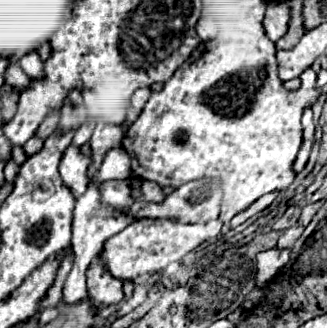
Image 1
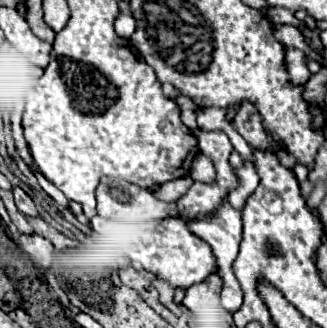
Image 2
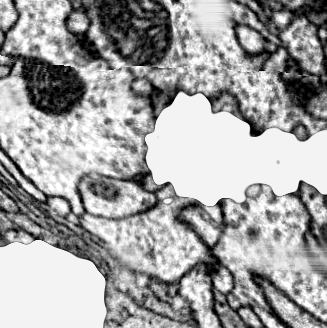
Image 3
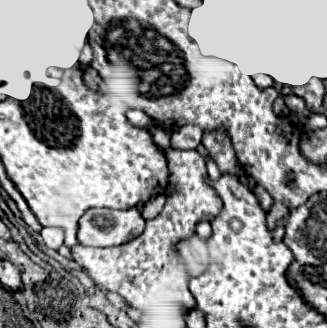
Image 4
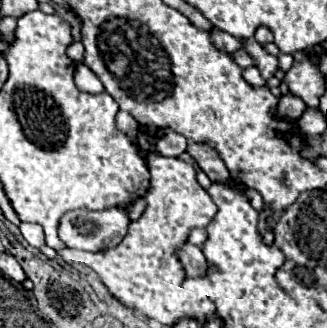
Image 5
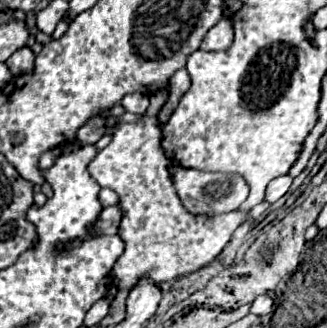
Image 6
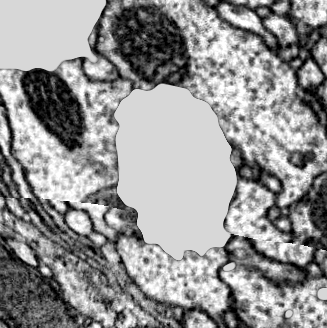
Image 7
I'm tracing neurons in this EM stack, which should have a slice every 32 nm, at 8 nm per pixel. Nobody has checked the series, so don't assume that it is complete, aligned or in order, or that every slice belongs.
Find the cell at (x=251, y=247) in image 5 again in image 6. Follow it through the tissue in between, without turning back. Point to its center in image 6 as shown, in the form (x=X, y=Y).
(x=50, y=289)

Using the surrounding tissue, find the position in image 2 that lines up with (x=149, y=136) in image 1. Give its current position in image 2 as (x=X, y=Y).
(x=172, y=139)

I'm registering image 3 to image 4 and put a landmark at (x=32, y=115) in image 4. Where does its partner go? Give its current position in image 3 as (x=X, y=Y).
(x=33, y=85)

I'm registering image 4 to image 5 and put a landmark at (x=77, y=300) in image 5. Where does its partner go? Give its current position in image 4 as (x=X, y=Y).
(x=64, y=299)

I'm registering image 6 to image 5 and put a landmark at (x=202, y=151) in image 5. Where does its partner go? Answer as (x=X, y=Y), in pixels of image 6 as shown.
(x=106, y=111)

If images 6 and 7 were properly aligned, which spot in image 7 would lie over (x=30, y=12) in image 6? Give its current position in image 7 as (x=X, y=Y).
(x=306, y=27)

